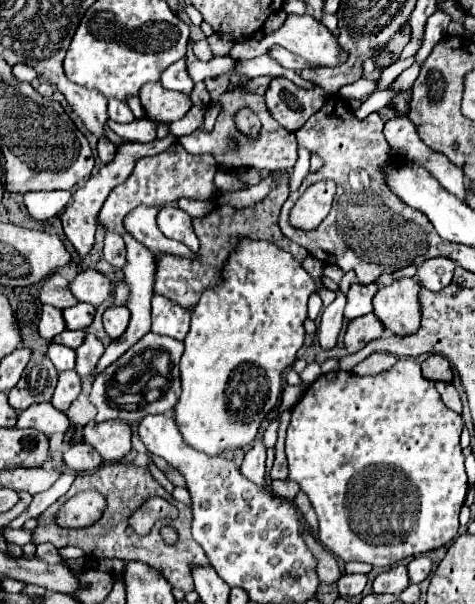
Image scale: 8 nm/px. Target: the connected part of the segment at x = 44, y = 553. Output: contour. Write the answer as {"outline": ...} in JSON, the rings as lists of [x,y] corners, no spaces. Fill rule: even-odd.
{"outline":[[[49,542],[37,545],[35,555],[37,558],[50,564],[64,564],[63,559],[59,556],[57,548]]]}

